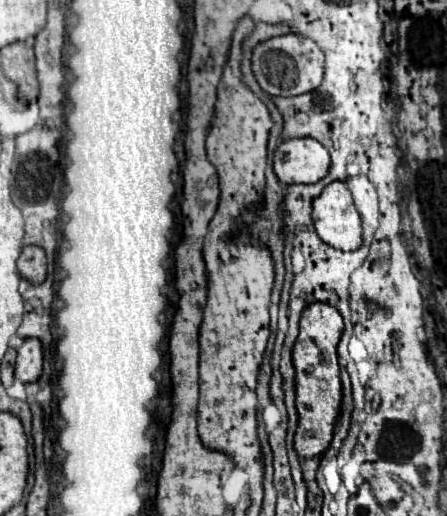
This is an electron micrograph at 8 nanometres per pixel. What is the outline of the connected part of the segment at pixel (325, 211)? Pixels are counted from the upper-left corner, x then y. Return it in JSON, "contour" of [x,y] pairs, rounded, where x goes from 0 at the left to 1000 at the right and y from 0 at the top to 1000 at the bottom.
{"contour":[[[738,355],[698,397],[711,459],[747,483],[796,486],[810,479],[810,424],[774,355]]]}

